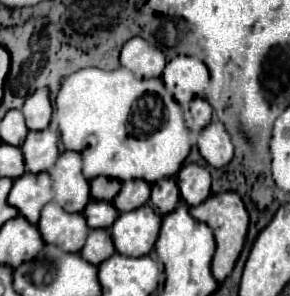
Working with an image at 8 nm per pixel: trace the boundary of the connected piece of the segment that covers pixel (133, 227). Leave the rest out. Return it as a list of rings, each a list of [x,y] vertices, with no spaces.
[[[150,203],[142,205],[142,209],[120,213],[116,223],[110,227],[116,251],[130,257],[148,255],[154,249],[160,225],[162,213],[158,213]]]

